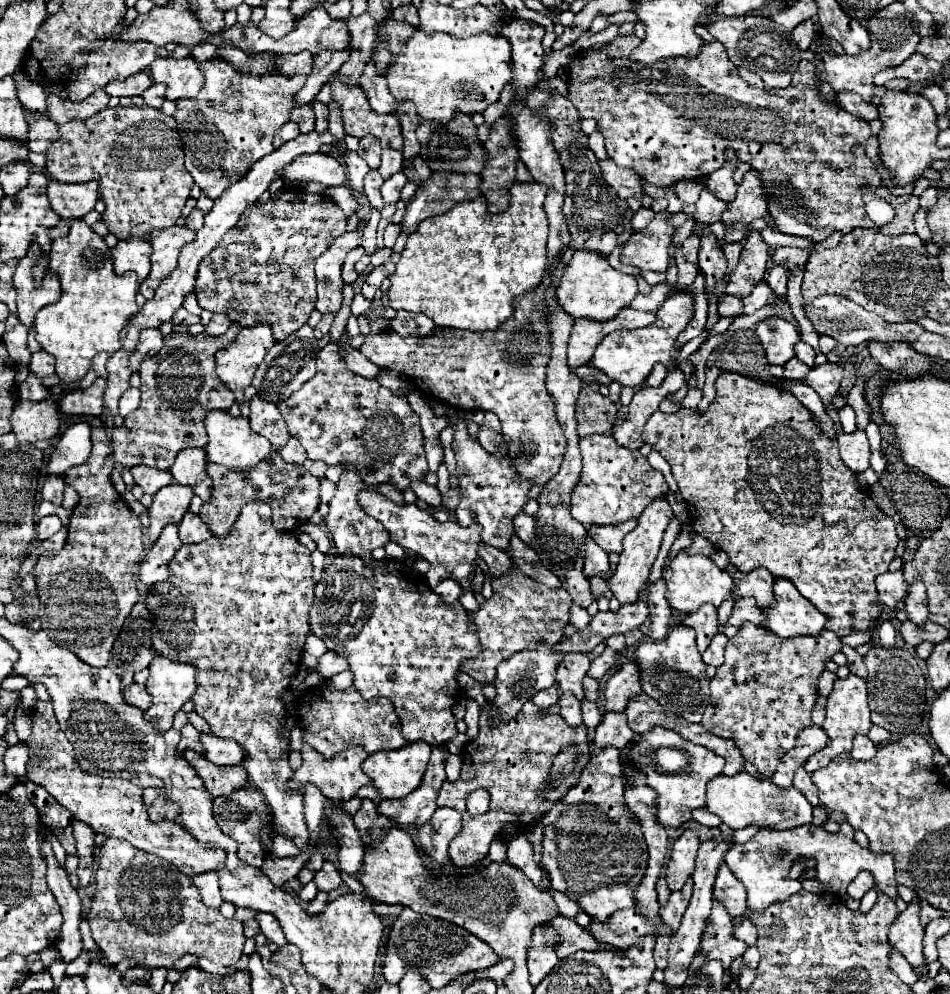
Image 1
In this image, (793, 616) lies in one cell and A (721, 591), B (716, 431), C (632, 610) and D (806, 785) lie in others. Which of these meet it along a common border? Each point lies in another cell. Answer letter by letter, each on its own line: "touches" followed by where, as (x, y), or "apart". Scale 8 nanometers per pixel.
A: apart
B: touches (807, 599)
C: apart
D: apart

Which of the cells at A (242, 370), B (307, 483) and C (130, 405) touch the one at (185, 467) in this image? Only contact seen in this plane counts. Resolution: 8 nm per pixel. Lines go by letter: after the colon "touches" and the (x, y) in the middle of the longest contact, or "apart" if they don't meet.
A: apart
B: touches (212, 482)
C: apart

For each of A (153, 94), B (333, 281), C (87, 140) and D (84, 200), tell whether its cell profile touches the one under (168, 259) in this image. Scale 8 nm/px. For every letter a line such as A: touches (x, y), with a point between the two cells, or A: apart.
A: apart
B: apart
C: touches (159, 227)
D: apart

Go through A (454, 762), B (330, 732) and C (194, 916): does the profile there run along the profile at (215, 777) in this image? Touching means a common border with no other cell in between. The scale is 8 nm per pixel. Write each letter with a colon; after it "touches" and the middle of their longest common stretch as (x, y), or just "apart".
A: apart
B: apart
C: apart

